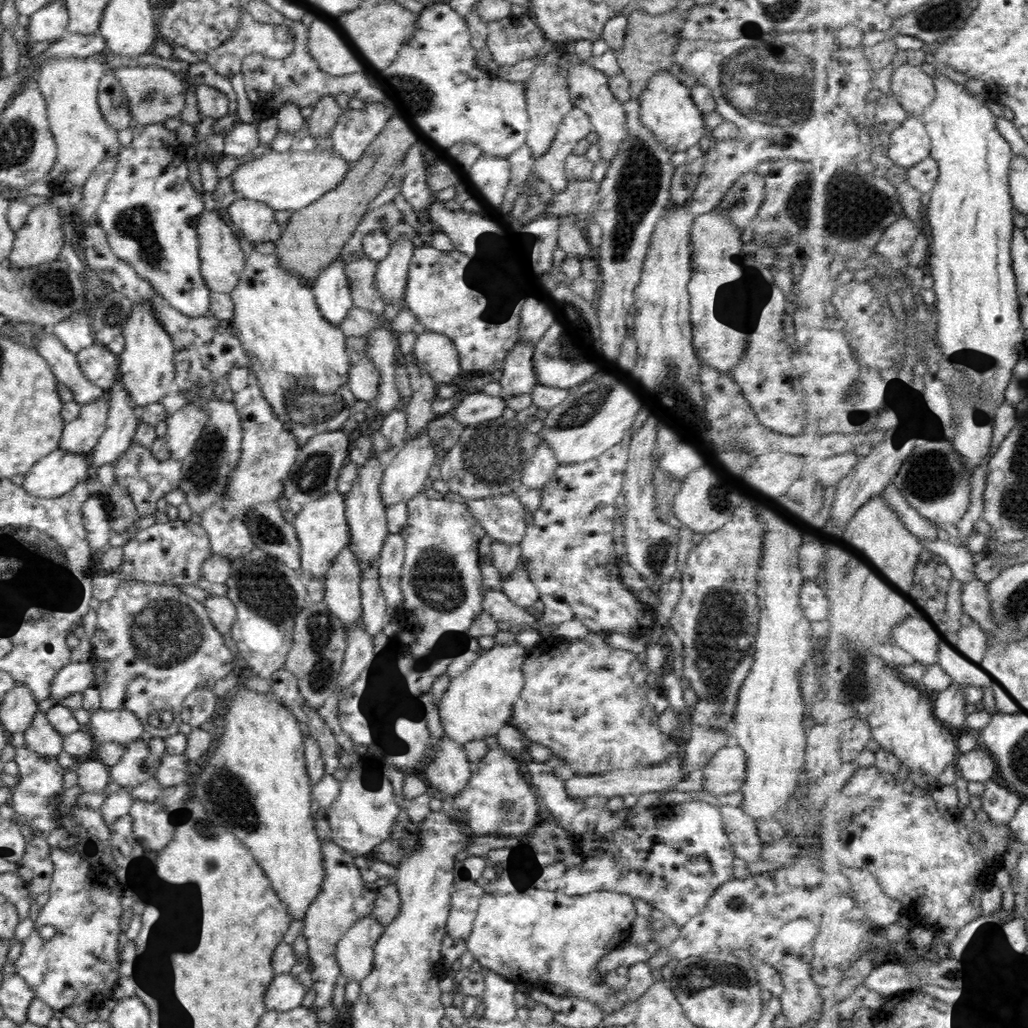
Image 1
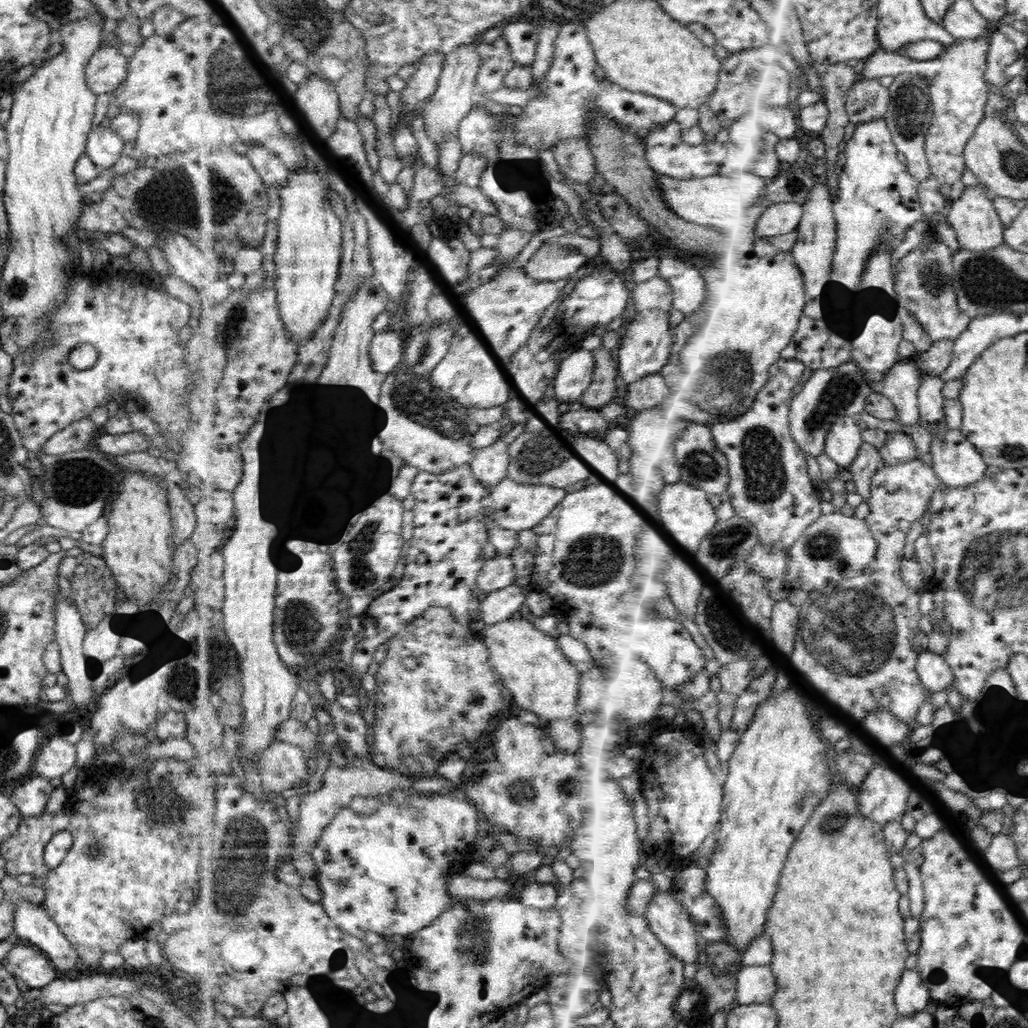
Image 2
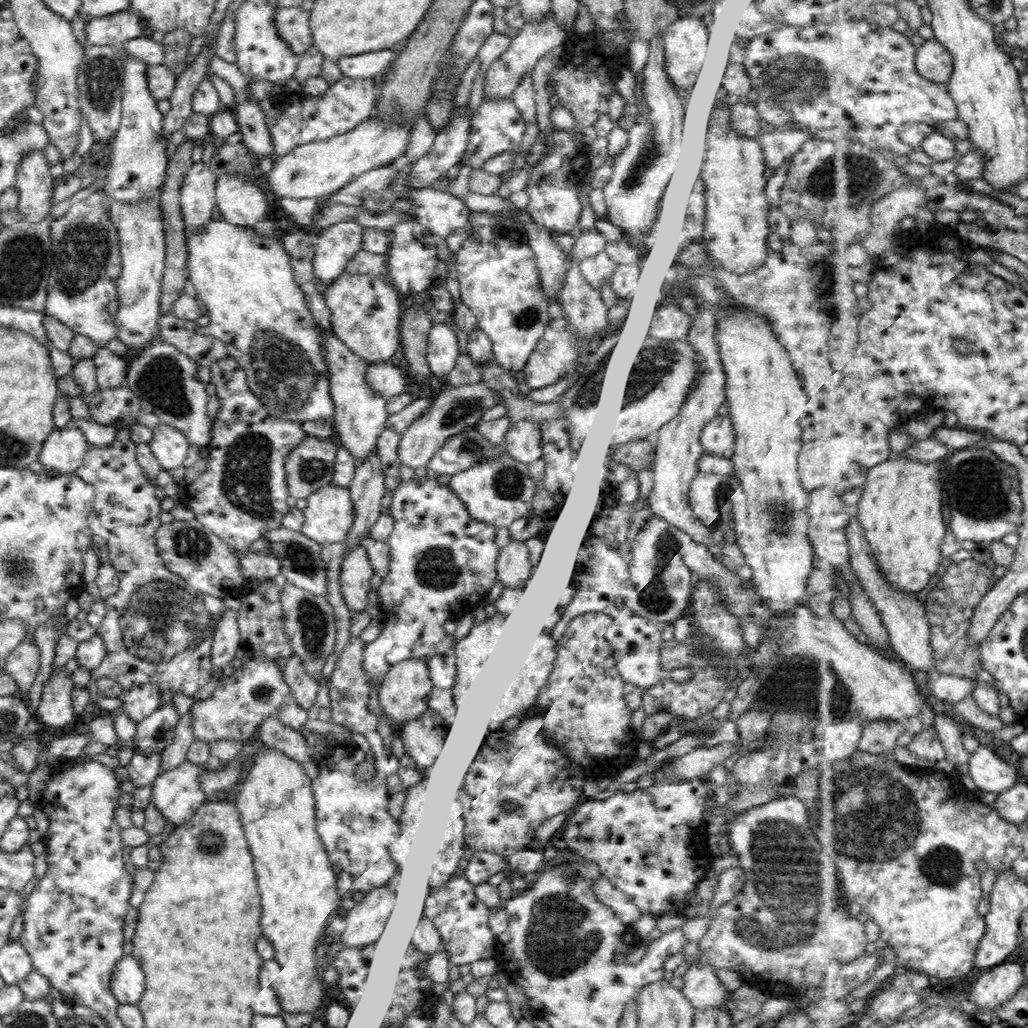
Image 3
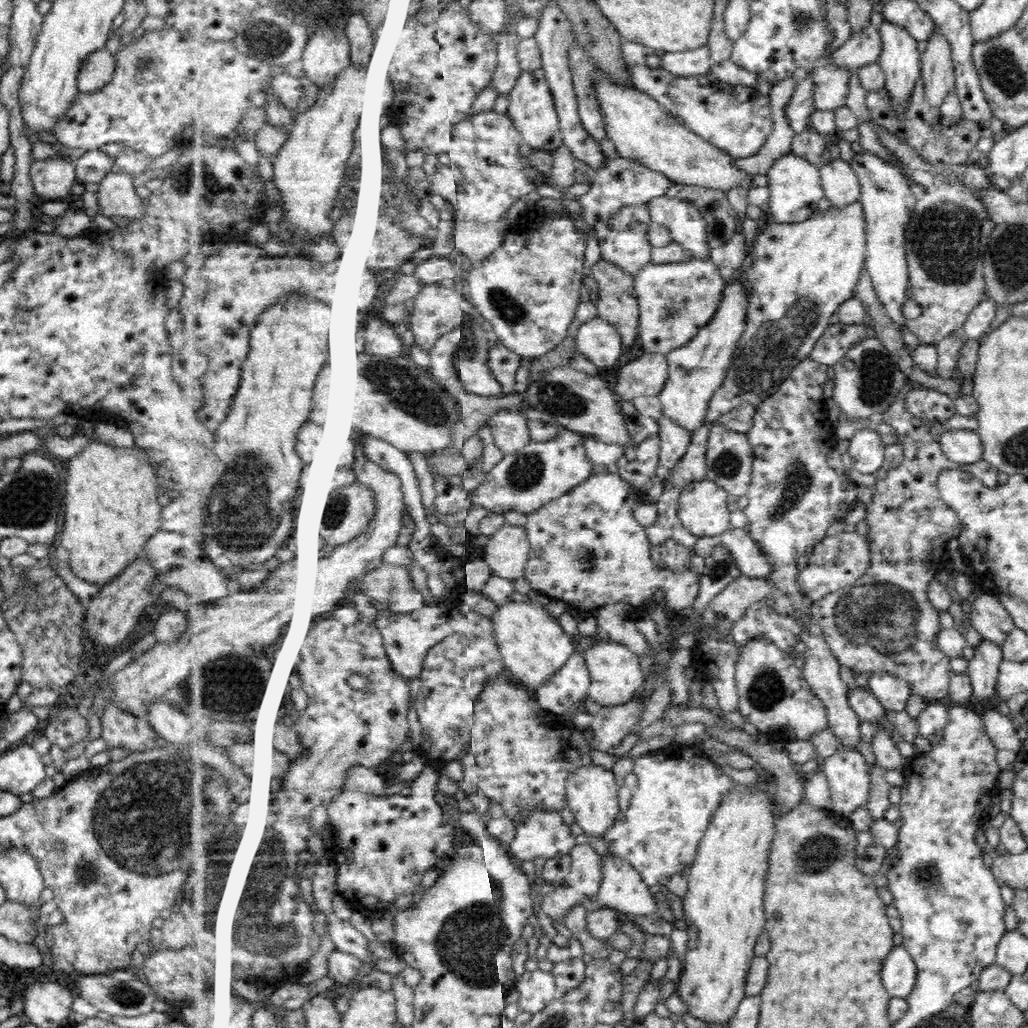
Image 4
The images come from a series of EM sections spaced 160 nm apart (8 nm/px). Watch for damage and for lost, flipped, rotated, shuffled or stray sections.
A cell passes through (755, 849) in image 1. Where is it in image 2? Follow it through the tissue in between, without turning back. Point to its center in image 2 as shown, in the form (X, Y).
(362, 777)

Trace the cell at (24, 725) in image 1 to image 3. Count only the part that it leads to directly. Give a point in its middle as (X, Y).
(23, 663)

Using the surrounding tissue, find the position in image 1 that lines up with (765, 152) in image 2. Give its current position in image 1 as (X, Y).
(265, 135)

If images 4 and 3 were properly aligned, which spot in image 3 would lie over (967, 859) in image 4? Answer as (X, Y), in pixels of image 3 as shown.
(66, 860)

